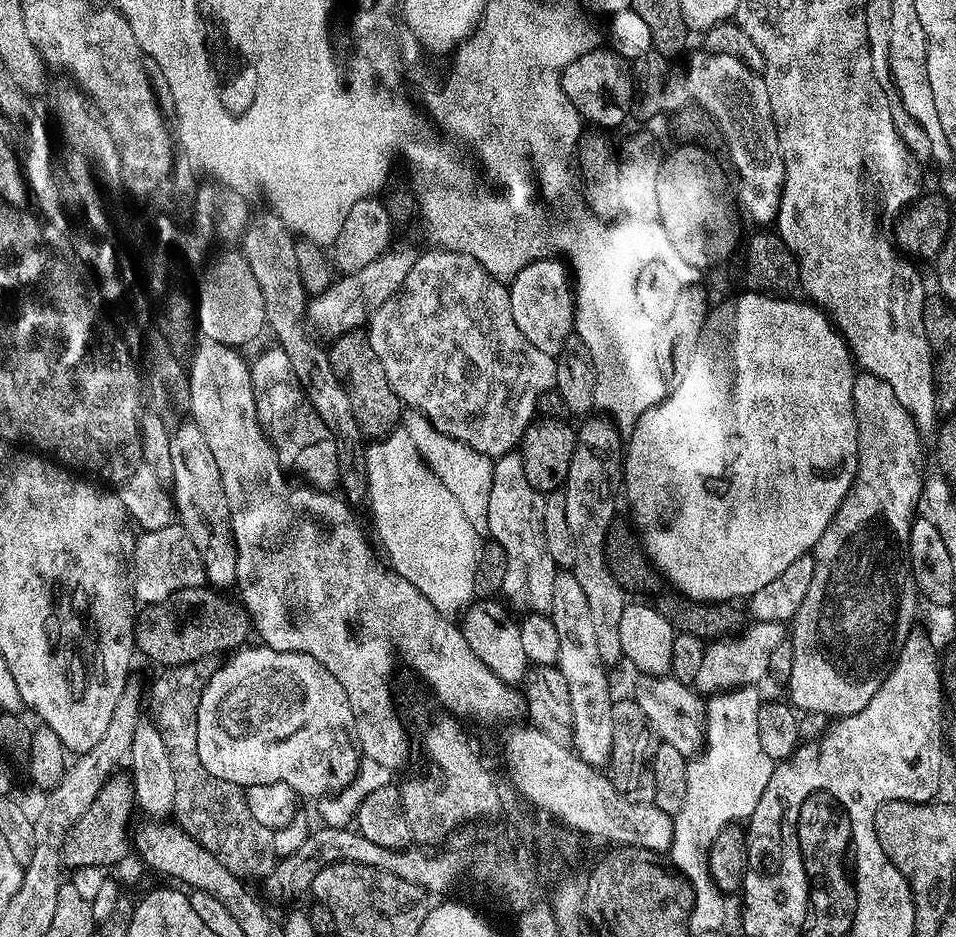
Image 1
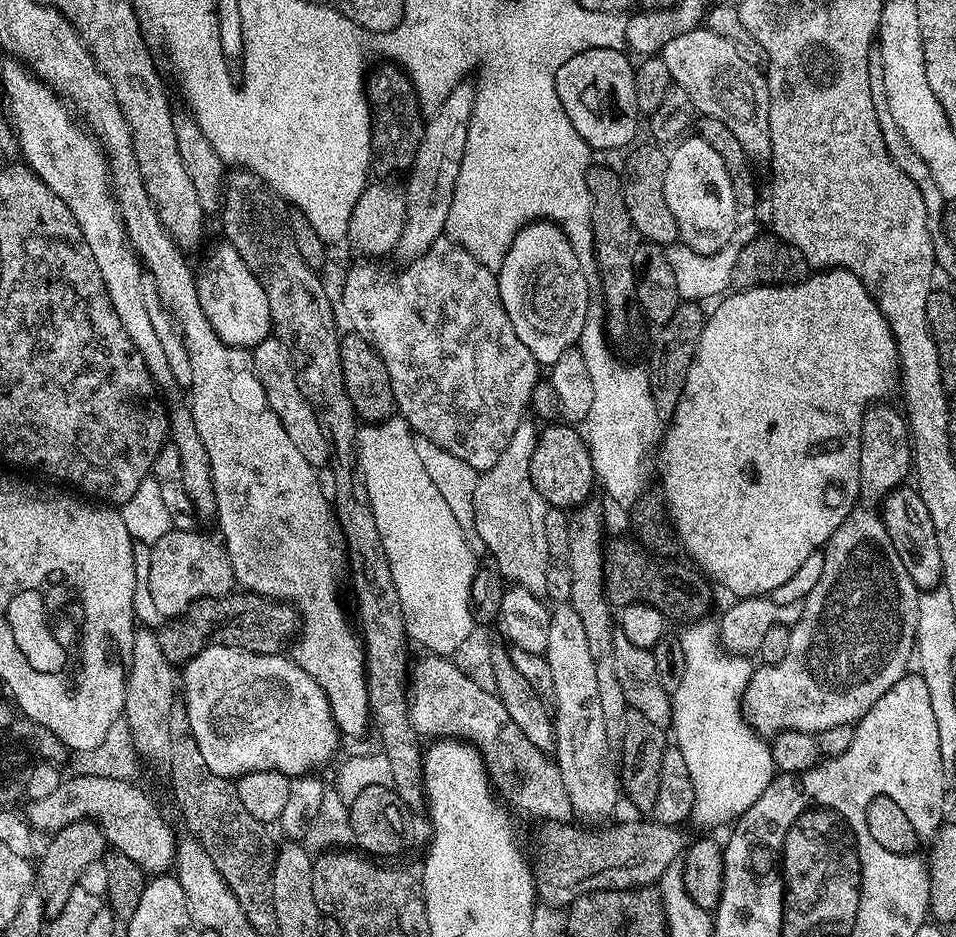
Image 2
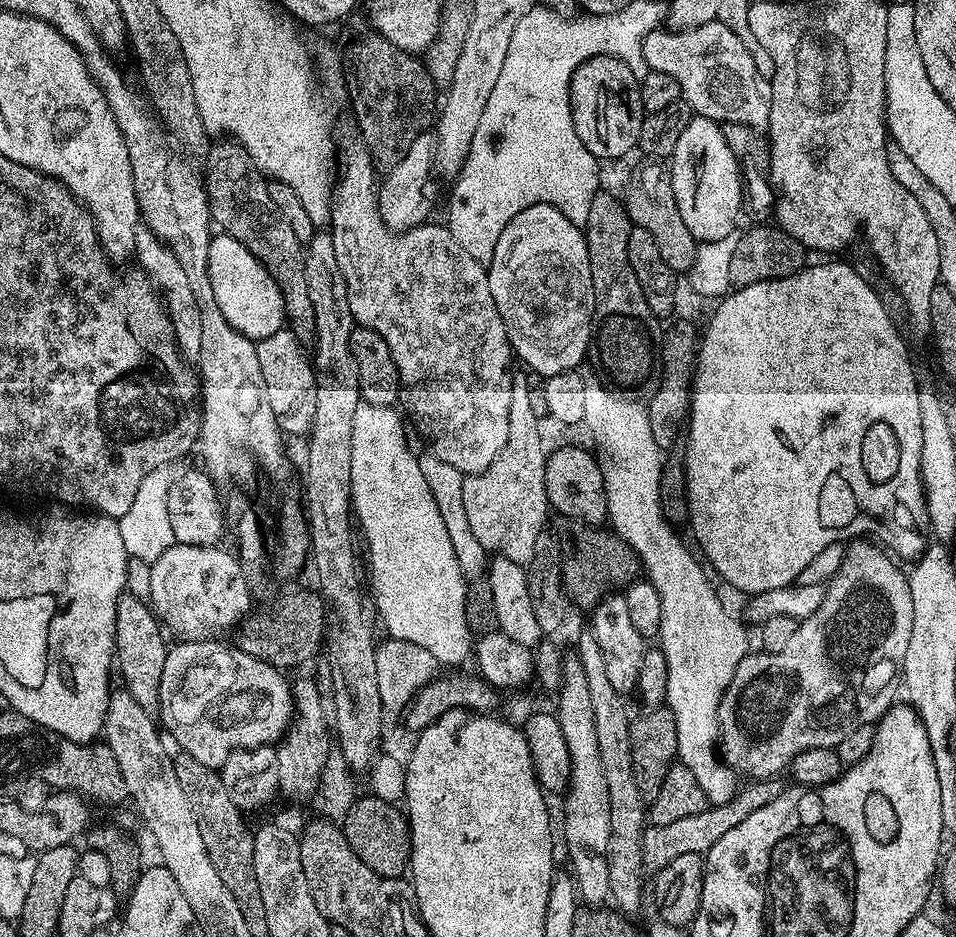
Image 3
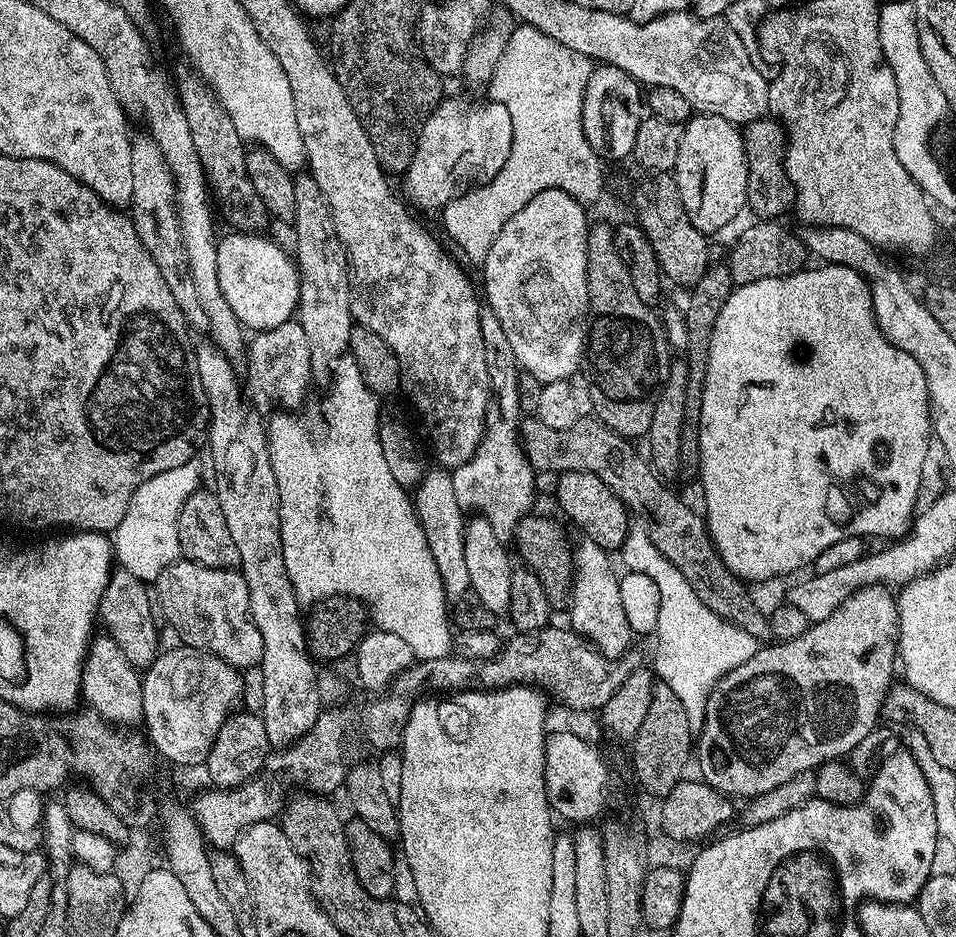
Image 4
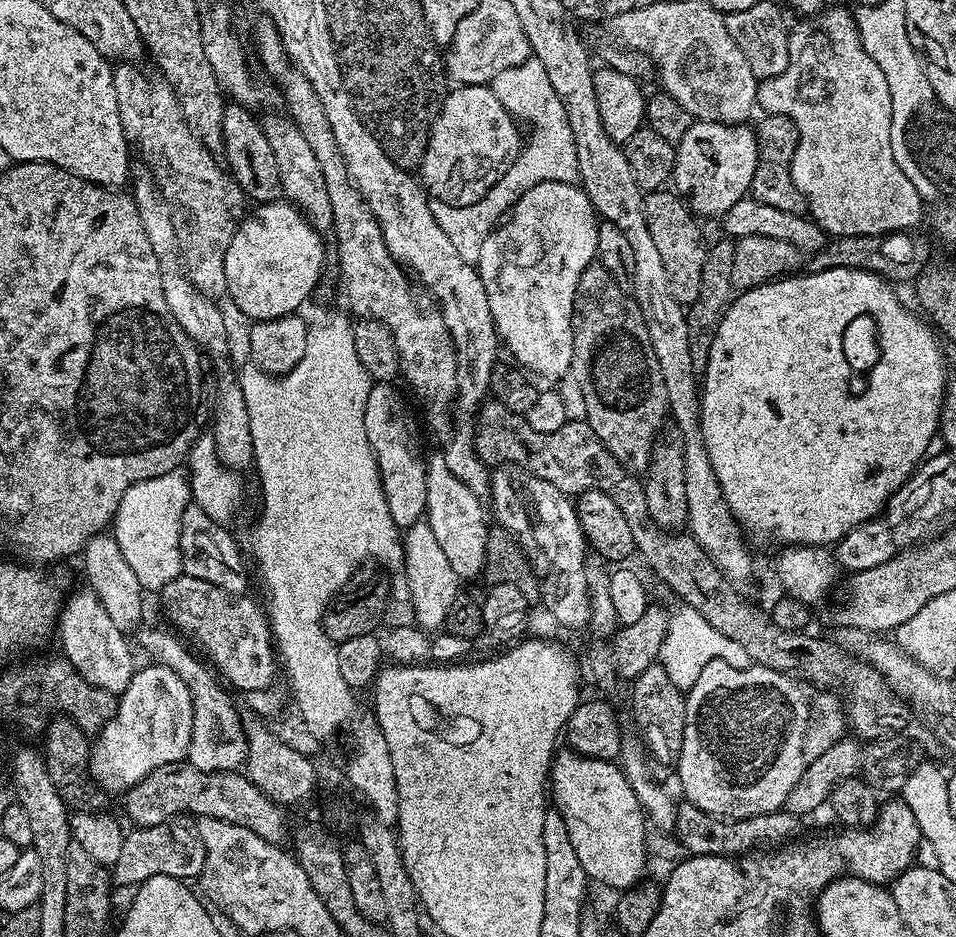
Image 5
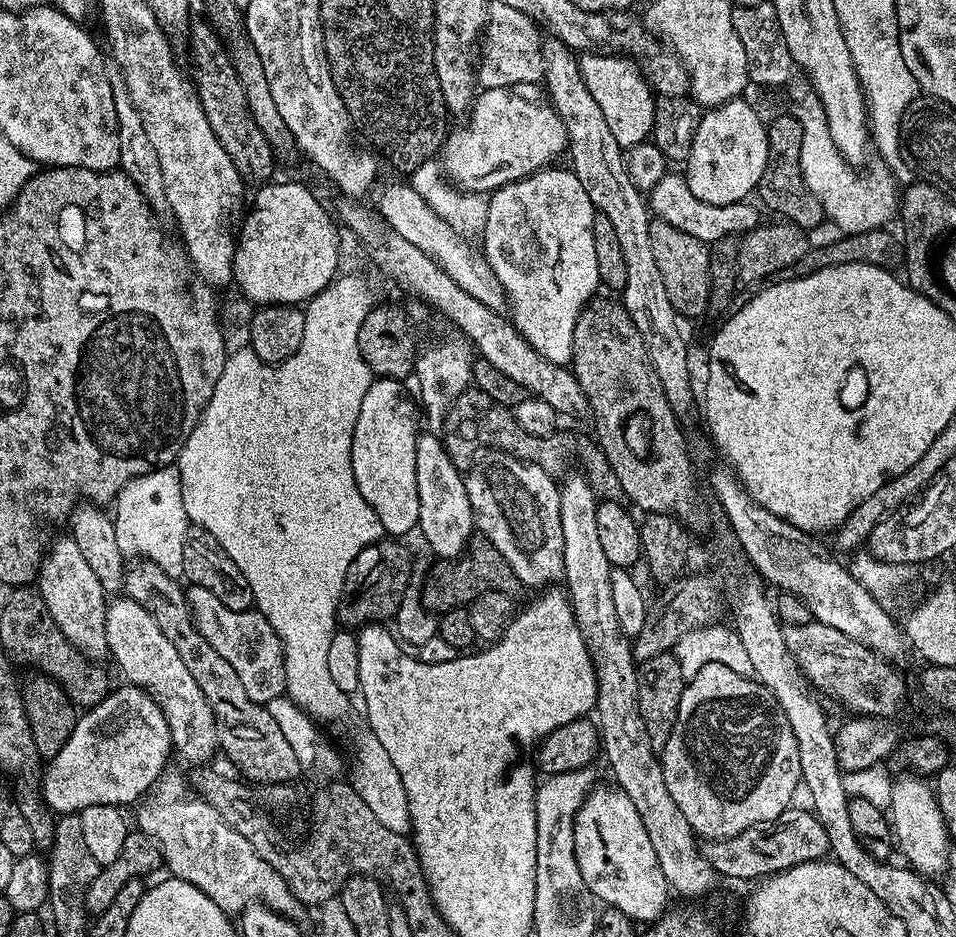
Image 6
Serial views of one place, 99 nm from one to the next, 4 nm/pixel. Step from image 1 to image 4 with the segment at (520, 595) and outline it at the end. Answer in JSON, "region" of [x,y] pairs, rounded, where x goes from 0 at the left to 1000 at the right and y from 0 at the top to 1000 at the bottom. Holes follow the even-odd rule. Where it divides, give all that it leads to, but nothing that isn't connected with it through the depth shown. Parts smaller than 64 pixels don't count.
{"region":[[[503,332],[502,347],[510,402],[515,406],[515,422],[518,424],[517,442],[512,443],[506,465],[498,483],[483,497],[472,501],[473,513],[481,541],[491,547],[508,553],[517,570],[521,570],[523,576],[531,578],[537,575],[544,555],[558,545],[556,528],[561,525],[563,508],[556,494],[552,492],[542,464],[542,454],[546,447],[544,441],[546,397],[541,390],[540,379],[533,370],[533,365],[529,365],[529,356],[515,332]]]}

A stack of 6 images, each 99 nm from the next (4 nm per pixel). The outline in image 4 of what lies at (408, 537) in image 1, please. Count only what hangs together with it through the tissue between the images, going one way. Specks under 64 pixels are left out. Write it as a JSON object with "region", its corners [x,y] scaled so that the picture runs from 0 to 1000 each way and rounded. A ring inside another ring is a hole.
{"region":[[[361,378],[351,385],[346,401],[347,411],[343,414],[344,431],[343,436],[339,440],[339,448],[343,451],[343,461],[335,453],[321,453],[316,445],[310,444],[314,442],[293,442],[297,444],[279,445],[278,448],[282,493],[287,497],[287,510],[291,514],[291,531],[293,533],[295,596],[297,597],[299,613],[303,617],[308,634],[311,641],[318,647],[329,645],[337,637],[344,635],[345,630],[357,636],[369,636],[371,640],[381,641],[382,646],[387,650],[388,661],[396,673],[414,674],[416,681],[422,681],[425,684],[425,689],[429,689],[431,699],[435,704],[449,704],[450,702],[468,700],[475,692],[475,670],[471,665],[471,645],[464,635],[462,617],[458,613],[458,604],[454,600],[454,591],[450,591],[450,583],[446,578],[446,570],[441,566],[438,552],[435,551],[435,540],[432,530],[419,519],[416,510],[412,510],[412,506],[408,506],[408,497],[404,493],[404,485],[400,485],[400,472],[397,471],[399,424],[394,423],[392,418],[388,418],[383,412],[383,408],[379,408],[379,399],[374,395],[372,384],[367,378]]]}

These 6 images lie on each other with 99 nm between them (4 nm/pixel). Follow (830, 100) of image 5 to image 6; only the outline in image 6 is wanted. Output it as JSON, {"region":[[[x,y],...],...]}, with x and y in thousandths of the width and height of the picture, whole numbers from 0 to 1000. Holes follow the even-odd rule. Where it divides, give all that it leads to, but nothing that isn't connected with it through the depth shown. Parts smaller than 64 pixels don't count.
{"region":[[[838,88],[828,98],[827,123],[839,134],[839,186],[843,199],[860,216],[860,224],[867,236],[871,235],[880,249],[909,248],[929,241],[939,226],[939,197],[932,184],[917,177],[903,192],[896,180],[888,176],[872,156],[864,130],[860,109],[844,89]]]}

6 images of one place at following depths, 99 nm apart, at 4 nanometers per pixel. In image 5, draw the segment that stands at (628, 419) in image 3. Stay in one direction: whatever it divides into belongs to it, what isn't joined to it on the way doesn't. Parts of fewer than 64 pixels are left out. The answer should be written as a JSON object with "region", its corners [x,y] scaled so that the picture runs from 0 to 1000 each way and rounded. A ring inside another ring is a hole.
{"region":[[[711,647],[707,654],[704,652],[699,658],[699,671],[688,705],[697,719],[701,719],[701,728],[705,728],[705,732],[712,736],[722,735],[726,728],[730,728],[730,719],[734,719],[734,715],[738,715],[738,711],[748,704],[754,704],[769,713],[783,708],[780,694],[776,694],[772,685],[764,685],[759,677],[751,677],[751,672],[747,672],[747,668],[743,668],[734,655],[719,647]]]}

